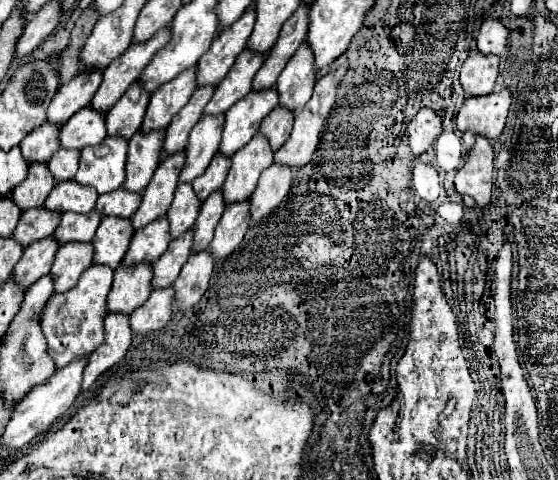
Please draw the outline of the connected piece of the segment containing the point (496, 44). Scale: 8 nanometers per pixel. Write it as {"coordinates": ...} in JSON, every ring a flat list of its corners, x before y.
{"coordinates":[[484,20,478,32,478,50,482,54,504,56,508,52,508,30,500,24,500,20]]}

